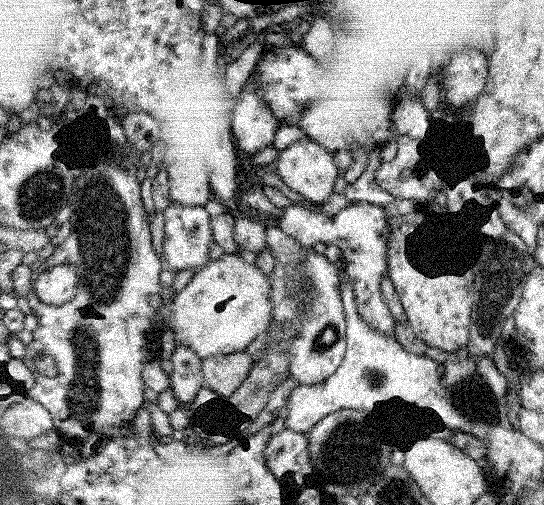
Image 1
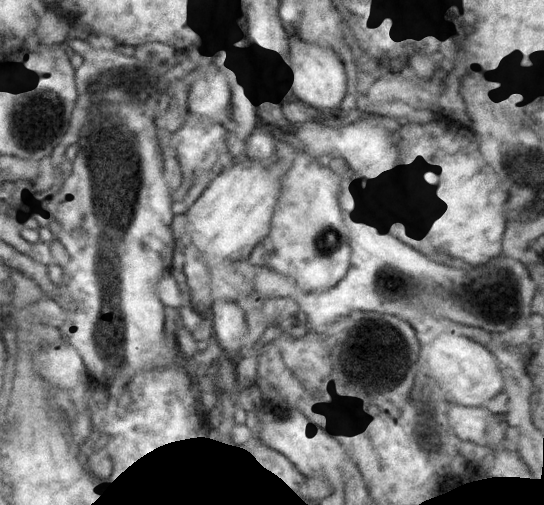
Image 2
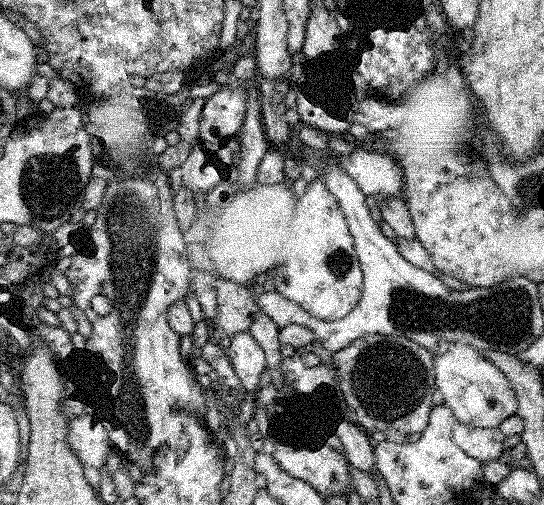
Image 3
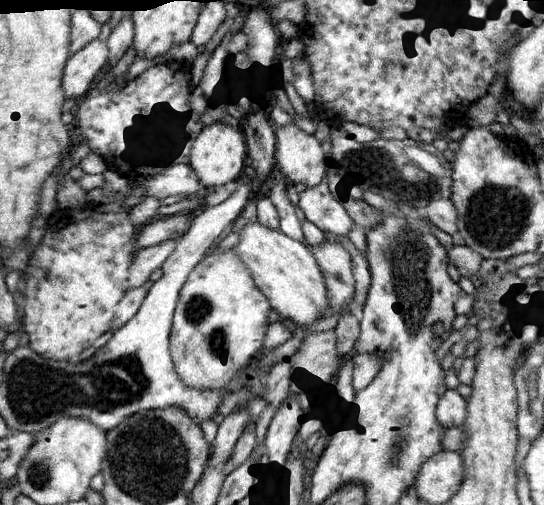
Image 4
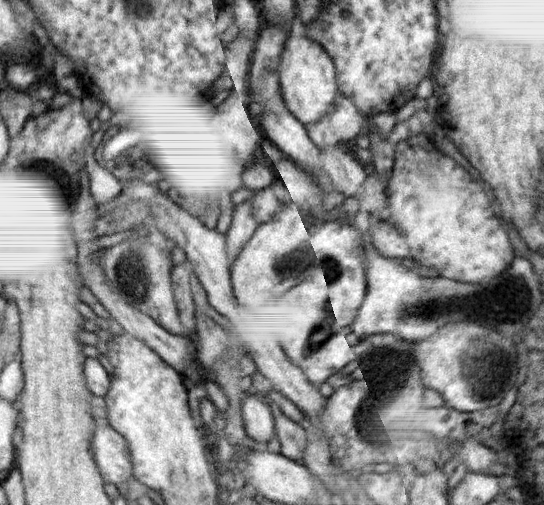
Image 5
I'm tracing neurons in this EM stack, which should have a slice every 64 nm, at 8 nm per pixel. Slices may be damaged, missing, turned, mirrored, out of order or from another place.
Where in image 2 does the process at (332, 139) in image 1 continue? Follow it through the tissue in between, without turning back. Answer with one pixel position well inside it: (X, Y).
(320, 26)

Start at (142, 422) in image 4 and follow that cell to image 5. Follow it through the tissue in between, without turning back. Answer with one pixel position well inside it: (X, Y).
(373, 420)

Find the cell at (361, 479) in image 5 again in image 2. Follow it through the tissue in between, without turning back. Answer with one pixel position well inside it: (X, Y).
(421, 447)

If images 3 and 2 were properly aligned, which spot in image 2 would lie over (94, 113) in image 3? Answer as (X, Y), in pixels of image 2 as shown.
(79, 47)

